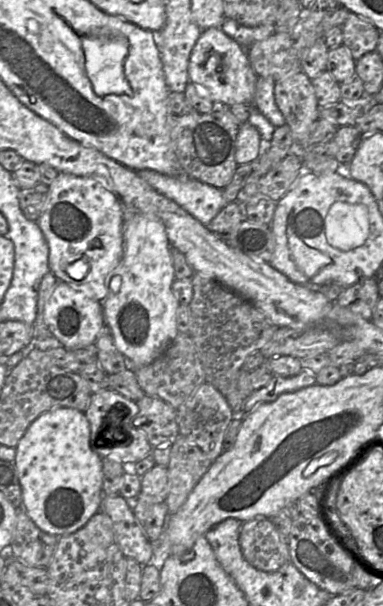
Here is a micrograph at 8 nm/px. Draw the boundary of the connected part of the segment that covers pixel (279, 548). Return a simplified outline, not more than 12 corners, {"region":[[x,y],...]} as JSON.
{"region":[[270,518],[242,523],[244,558],[274,572],[291,562]]}

